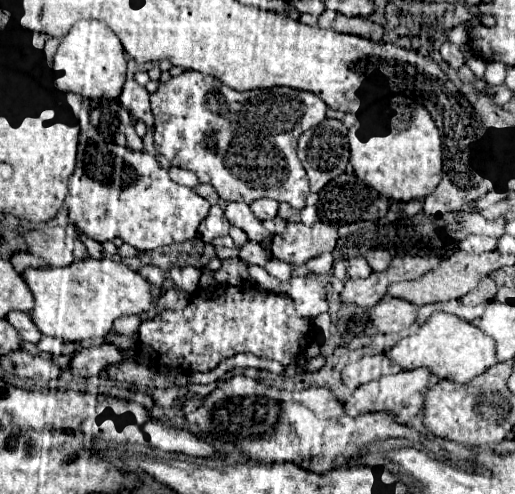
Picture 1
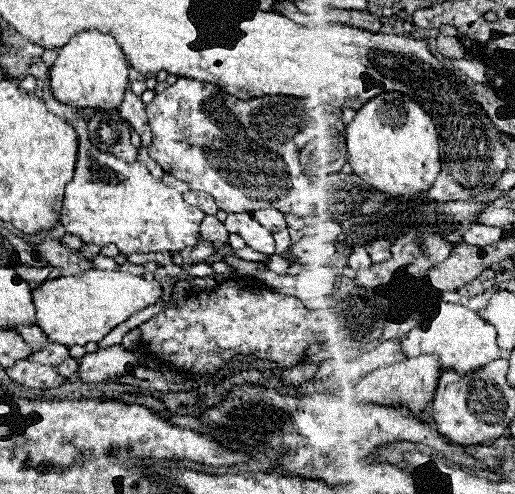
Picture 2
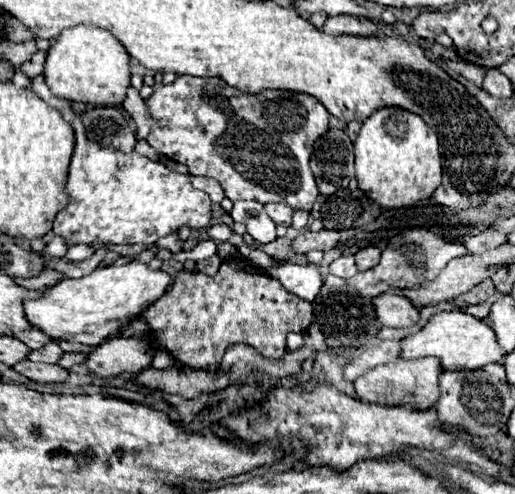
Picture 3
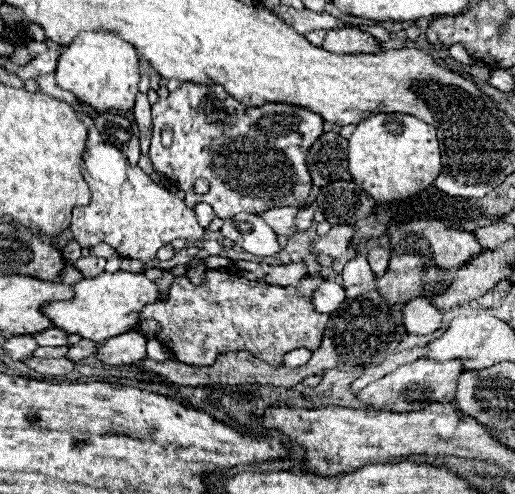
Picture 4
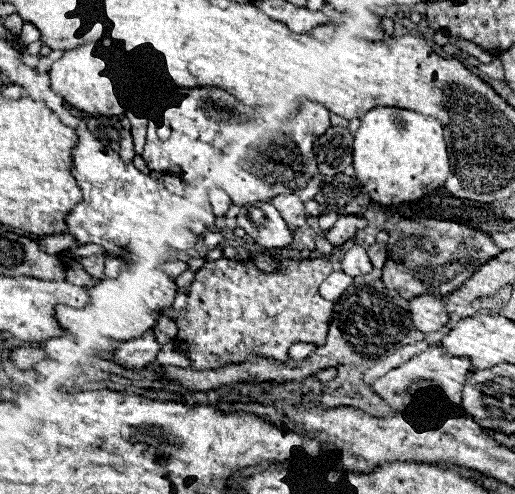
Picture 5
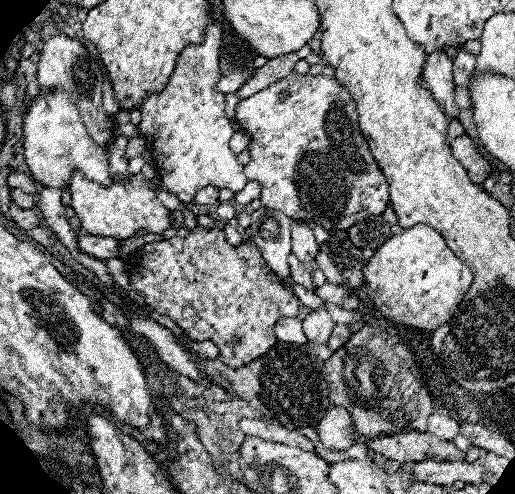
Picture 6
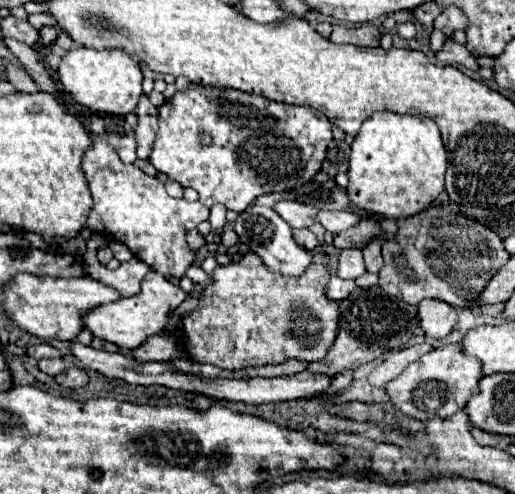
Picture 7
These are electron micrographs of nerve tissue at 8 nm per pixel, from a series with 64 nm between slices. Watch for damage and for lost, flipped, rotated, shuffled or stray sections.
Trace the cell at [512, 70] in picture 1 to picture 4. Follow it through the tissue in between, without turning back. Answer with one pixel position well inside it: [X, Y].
[501, 78]

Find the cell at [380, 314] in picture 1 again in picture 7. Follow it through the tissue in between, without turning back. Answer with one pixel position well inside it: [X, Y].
[437, 319]

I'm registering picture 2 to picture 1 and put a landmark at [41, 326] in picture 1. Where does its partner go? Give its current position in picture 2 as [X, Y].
[40, 332]

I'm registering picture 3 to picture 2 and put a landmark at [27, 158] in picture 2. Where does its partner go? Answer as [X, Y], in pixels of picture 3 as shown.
[23, 160]

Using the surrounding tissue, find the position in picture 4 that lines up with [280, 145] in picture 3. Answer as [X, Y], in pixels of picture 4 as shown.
[272, 152]

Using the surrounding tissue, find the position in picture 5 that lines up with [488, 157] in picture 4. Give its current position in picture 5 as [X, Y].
[495, 161]

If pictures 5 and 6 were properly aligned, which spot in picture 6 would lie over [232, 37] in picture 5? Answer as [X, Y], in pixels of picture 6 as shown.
[399, 72]

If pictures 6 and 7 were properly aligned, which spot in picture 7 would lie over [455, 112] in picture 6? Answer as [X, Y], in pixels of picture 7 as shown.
[311, 16]

